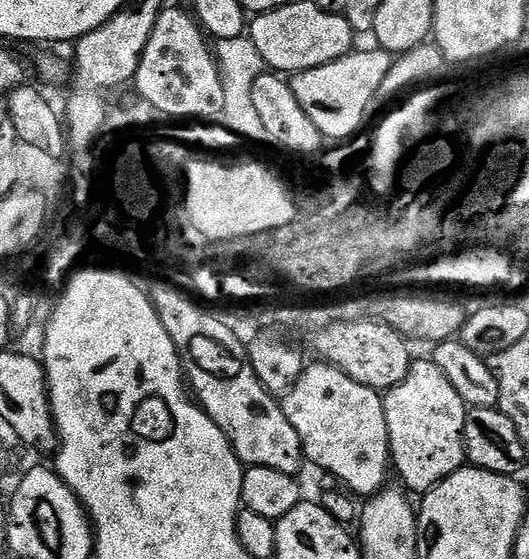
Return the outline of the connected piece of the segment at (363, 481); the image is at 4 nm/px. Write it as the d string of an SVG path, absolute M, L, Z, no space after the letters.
M328 363L316 364L306 364L295 387L281 401L281 410L299 435L304 460L338 477L340 484L358 498L368 499L386 488L385 476L391 473L382 394L363 383L355 383L342 369Z

